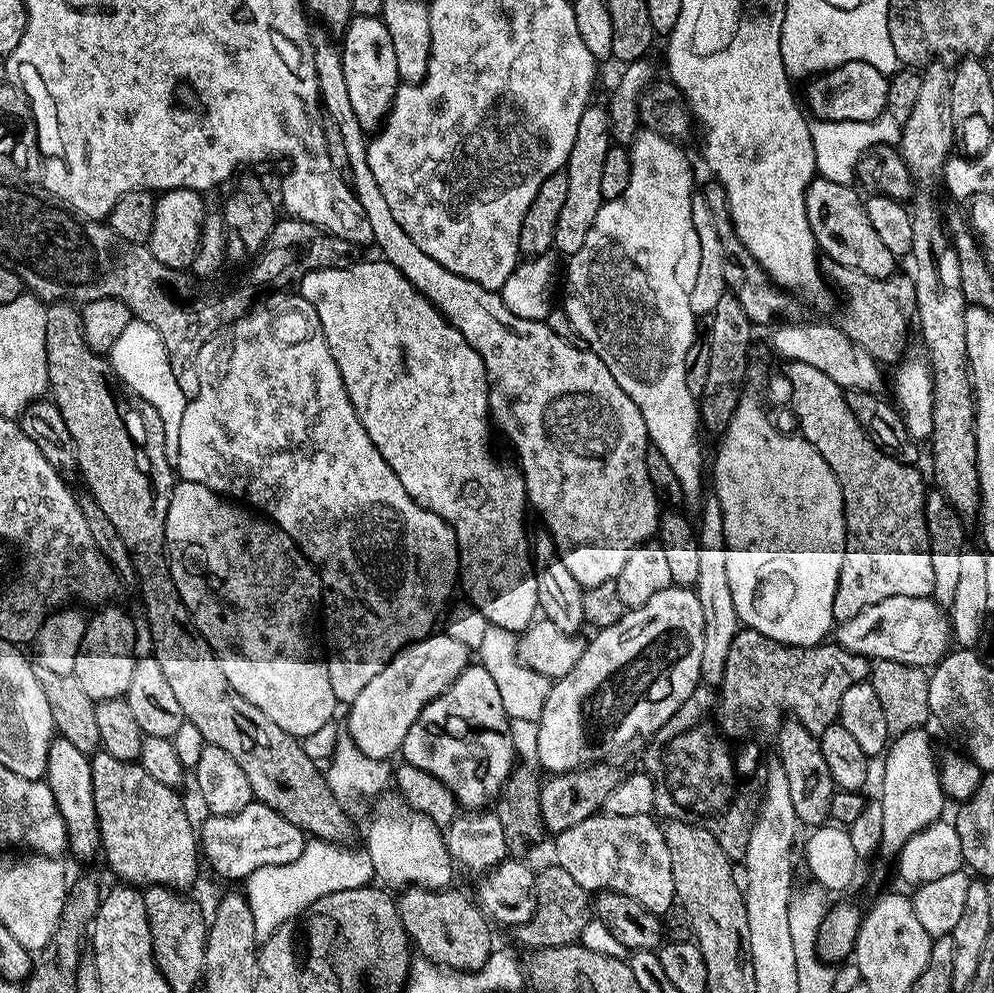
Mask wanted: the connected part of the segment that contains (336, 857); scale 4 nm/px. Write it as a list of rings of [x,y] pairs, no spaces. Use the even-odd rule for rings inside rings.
[[[313,839],[305,843],[304,852],[289,864],[259,868],[246,877],[246,897],[254,916],[257,941],[263,942],[273,936],[283,924],[295,921],[314,902],[318,902],[318,898],[326,894],[369,887],[376,875],[372,859],[367,851],[347,852],[348,850],[339,844]]]

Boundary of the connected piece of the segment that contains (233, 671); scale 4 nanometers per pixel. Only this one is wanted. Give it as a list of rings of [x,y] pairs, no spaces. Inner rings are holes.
[[[180,480],[172,485],[172,497],[170,498],[170,510],[166,514],[166,551],[168,553],[168,565],[172,571],[174,582],[178,586],[178,594],[182,602],[187,606],[193,622],[196,623],[196,629],[206,638],[206,642],[216,652],[220,659],[222,671],[226,674],[226,679],[230,681],[230,686],[246,698],[246,702],[254,702],[270,722],[277,726],[282,726],[292,736],[303,738],[314,734],[314,730],[322,726],[333,723],[338,702],[334,698],[334,689],[330,687],[330,678],[328,677],[328,662],[323,655],[316,656],[316,624],[311,620],[311,616],[317,615],[318,609],[322,604],[322,589],[320,586],[320,574],[312,567],[312,563],[306,557],[293,554],[288,556],[290,541],[288,536],[276,524],[253,514],[247,507],[225,498],[220,493],[202,486],[198,482],[189,480]]]

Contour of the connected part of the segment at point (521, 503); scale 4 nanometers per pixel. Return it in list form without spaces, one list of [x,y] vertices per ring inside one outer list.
[[[383,258],[377,260],[364,260],[361,264],[349,263],[347,266],[333,266],[331,268],[313,268],[305,271],[299,277],[299,295],[306,298],[306,302],[315,304],[316,313],[320,319],[322,330],[326,334],[326,342],[332,351],[334,362],[342,374],[342,382],[346,386],[346,394],[366,430],[370,434],[370,442],[378,446],[378,454],[386,458],[390,470],[398,474],[398,482],[406,486],[406,494],[414,498],[416,504],[421,504],[434,514],[441,516],[452,528],[456,536],[456,546],[460,549],[460,571],[458,573],[459,583],[464,584],[464,592],[473,609],[488,619],[489,625],[501,627],[519,634],[537,619],[540,603],[538,602],[538,582],[536,581],[536,569],[530,555],[530,536],[524,533],[524,508],[526,509],[526,493],[524,490],[524,475],[515,463],[503,464],[498,457],[492,453],[492,440],[488,437],[488,424],[490,425],[490,409],[488,406],[488,389],[490,379],[484,368],[484,359],[477,354],[462,338],[457,328],[452,327],[447,320],[441,316],[439,310],[431,304],[402,275],[393,264]]]

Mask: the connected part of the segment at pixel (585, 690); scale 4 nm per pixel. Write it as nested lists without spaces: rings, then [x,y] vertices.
[[[673,586],[666,590],[658,590],[650,602],[646,602],[640,608],[634,608],[625,611],[620,619],[618,630],[611,628],[601,628],[595,633],[596,636],[587,645],[583,645],[580,657],[576,660],[575,666],[561,680],[555,681],[549,690],[549,696],[546,698],[542,709],[540,721],[538,723],[538,749],[543,771],[548,774],[563,774],[565,772],[575,772],[577,768],[595,765],[606,756],[612,756],[619,748],[624,748],[631,742],[635,736],[651,737],[656,734],[671,715],[678,710],[691,695],[694,695],[701,683],[700,665],[702,663],[703,646],[703,612],[702,604],[698,596],[691,587]]]

